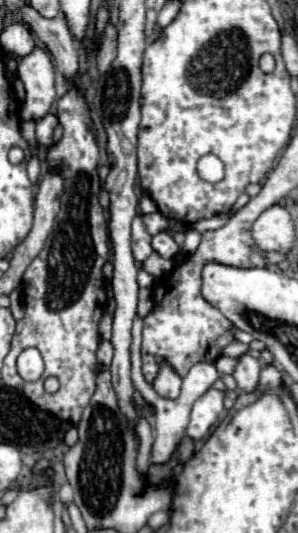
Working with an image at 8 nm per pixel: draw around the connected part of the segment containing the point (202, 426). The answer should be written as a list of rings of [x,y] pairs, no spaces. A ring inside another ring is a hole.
[[[210,389],[206,391],[202,397],[196,399],[196,403],[192,405],[192,415],[190,415],[190,423],[186,429],[186,435],[190,439],[202,439],[210,433],[212,425],[218,421],[222,409],[224,409],[224,391],[218,389]]]

